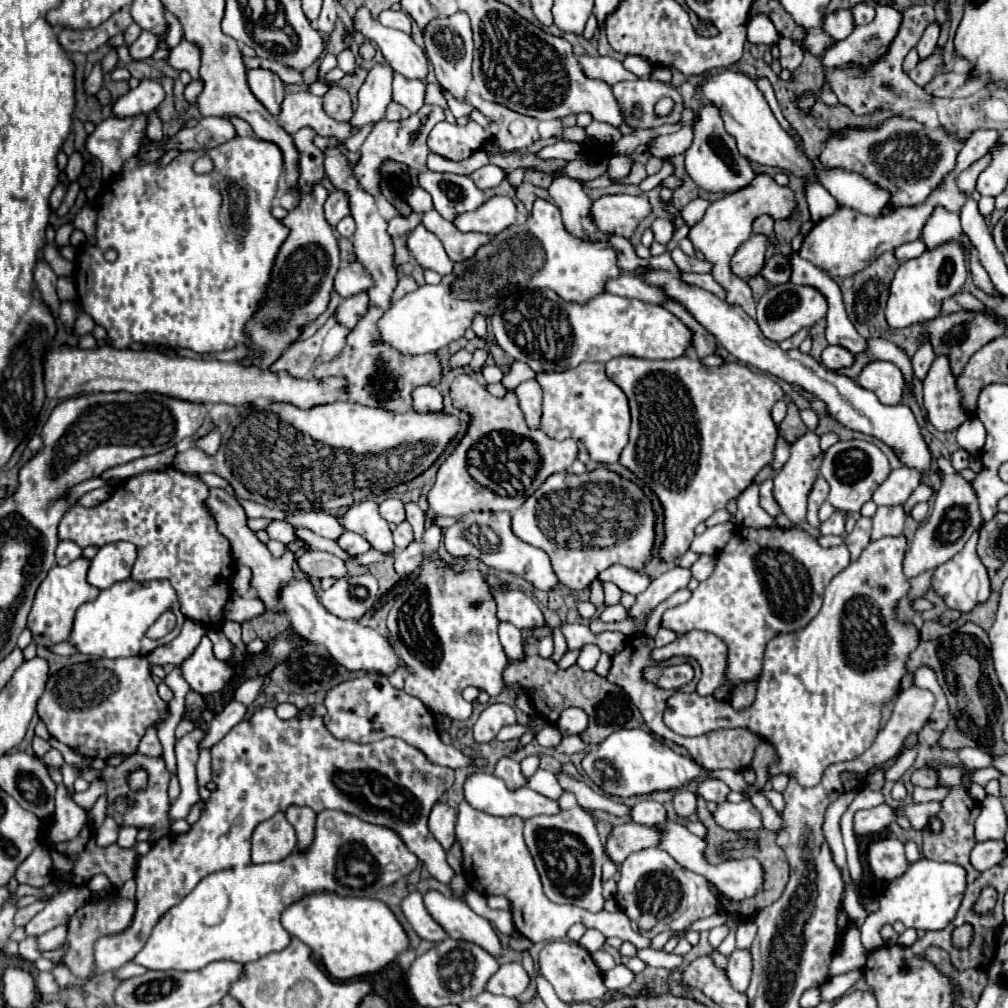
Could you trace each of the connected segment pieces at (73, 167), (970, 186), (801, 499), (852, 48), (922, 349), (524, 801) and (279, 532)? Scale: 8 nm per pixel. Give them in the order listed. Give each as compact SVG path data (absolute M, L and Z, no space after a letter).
M73 154L71 158L69 158L69 162L67 162L67 166L65 166L65 176L67 176L67 180L69 182L73 182L73 180L77 180L77 176L81 174L81 170L83 170L83 160L81 160L81 154Z
M987 152L983 158L979 158L975 164L971 164L967 170L963 170L957 176L957 188L965 194L971 194L975 190L975 180L979 178L979 172L983 172L989 162L991 162L991 154Z
M807 432L803 438L799 438L795 444L791 444L791 458L783 466L783 470L773 480L773 496L779 504L781 512L791 520L799 522L807 516L807 494L819 474L821 466L821 448L819 448L819 436L815 432Z
M877 4L875 10L877 16L873 22L855 26L855 30L845 40L835 42L827 50L827 54L821 60L825 68L839 68L849 62L867 66L885 54L899 30L903 16L901 12L883 4Z
M921 342L919 348L917 348L917 352L915 352L915 356L913 356L913 374L915 374L917 380L925 380L929 368L933 364L933 360L935 360L935 354L933 354L931 344Z
M475 772L475 774L467 776L467 780L463 784L463 794L465 794L465 800L473 808L477 808L477 810L481 810L481 812L485 812L489 816L501 816L501 818L519 816L519 818L527 820L527 818L537 816L537 814L557 814L559 812L555 800L549 800L549 798L533 792L529 786L509 790L503 780L499 780L493 774L487 774L487 772Z
M283 520L271 522L269 528L267 528L267 534L269 534L271 540L279 540L283 544L291 544L291 542L299 540L297 534L295 534L295 526L291 526L291 524L283 522Z

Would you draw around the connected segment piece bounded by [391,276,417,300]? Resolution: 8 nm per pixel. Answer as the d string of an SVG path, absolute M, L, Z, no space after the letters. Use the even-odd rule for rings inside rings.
M401 276L399 278L399 284L397 284L397 288L395 288L395 292L393 292L393 300L399 300L399 298L403 298L405 294L409 294L409 292L415 292L417 290L417 282L411 278L411 276Z

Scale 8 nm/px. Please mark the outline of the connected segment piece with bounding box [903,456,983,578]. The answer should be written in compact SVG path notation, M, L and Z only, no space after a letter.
M943 456L937 458L937 466L943 472L943 482L937 492L931 516L917 528L913 542L911 542L909 550L905 552L903 572L907 578L915 578L915 576L919 576L927 570L933 570L939 564L945 564L947 560L951 560L951 556L955 556L963 548L963 544L969 540L969 536L983 524L979 506L977 506L977 496L975 496L971 482L963 480L955 472L951 462Z

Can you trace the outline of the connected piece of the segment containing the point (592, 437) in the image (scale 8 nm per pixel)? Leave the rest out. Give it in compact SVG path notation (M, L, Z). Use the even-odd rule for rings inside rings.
M583 362L563 372L537 374L543 388L541 430L555 440L577 438L585 444L589 456L599 464L613 464L629 438L629 406L623 390L605 376L603 362Z

